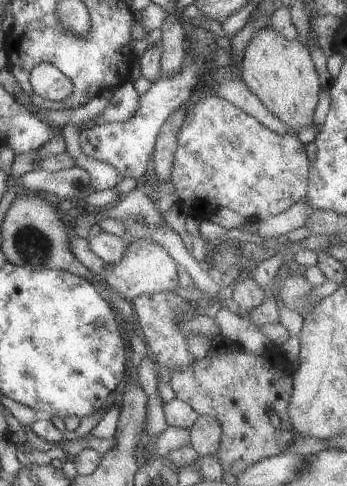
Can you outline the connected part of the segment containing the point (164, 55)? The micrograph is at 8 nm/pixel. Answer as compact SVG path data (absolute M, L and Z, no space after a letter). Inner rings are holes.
M167 14L161 26L161 78L176 74L181 69L185 59L185 38L188 31L182 27L180 19L175 15Z

